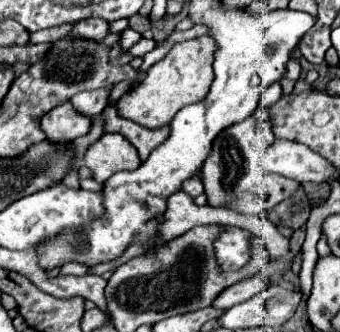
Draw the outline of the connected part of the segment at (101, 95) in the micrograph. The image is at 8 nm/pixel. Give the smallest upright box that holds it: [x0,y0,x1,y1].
[70,90,108,118]

